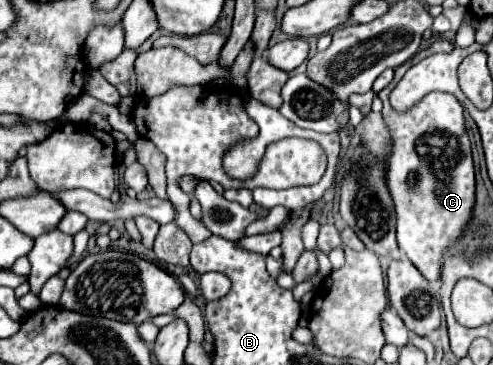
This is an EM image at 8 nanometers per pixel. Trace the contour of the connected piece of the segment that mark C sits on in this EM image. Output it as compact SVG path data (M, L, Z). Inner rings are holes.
M445 39L435 41L429 49L419 51L411 61L397 67L393 81L377 94L383 101L383 119L393 139L387 185L397 211L399 249L429 281L439 281L443 253L463 235L463 229L473 217L475 169L471 159L471 143L465 131L463 107L453 95L425 95L421 103L401 115L389 105L389 93L411 65L437 51L452 50L453 43Z

